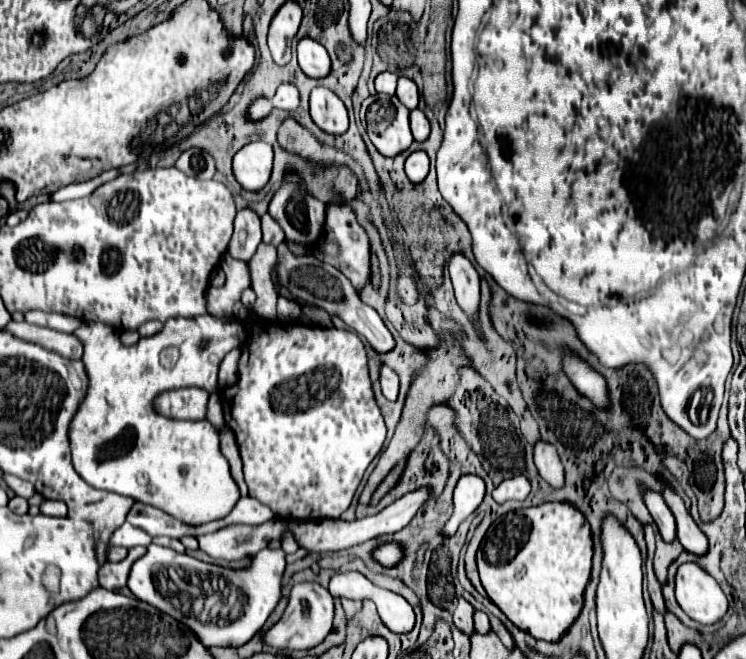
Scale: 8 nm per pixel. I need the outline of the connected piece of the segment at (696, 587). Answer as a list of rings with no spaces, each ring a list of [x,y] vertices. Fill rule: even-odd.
[[[696,562],[678,566],[674,590],[682,610],[700,624],[716,624],[728,610],[728,600],[722,588]]]

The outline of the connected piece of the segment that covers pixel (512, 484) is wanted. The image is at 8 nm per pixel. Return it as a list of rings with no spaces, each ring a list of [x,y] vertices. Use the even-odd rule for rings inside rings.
[[[524,474],[502,480],[492,492],[494,500],[500,502],[500,504],[508,502],[508,500],[524,500],[528,494],[530,494],[530,482],[528,482],[528,478]]]

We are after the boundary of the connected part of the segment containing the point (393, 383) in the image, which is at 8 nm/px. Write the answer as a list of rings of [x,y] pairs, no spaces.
[[[380,364],[380,386],[382,386],[382,394],[394,402],[398,398],[398,374],[388,368],[386,364]]]

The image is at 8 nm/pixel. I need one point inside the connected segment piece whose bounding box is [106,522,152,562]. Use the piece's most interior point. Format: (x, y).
(126, 535)

